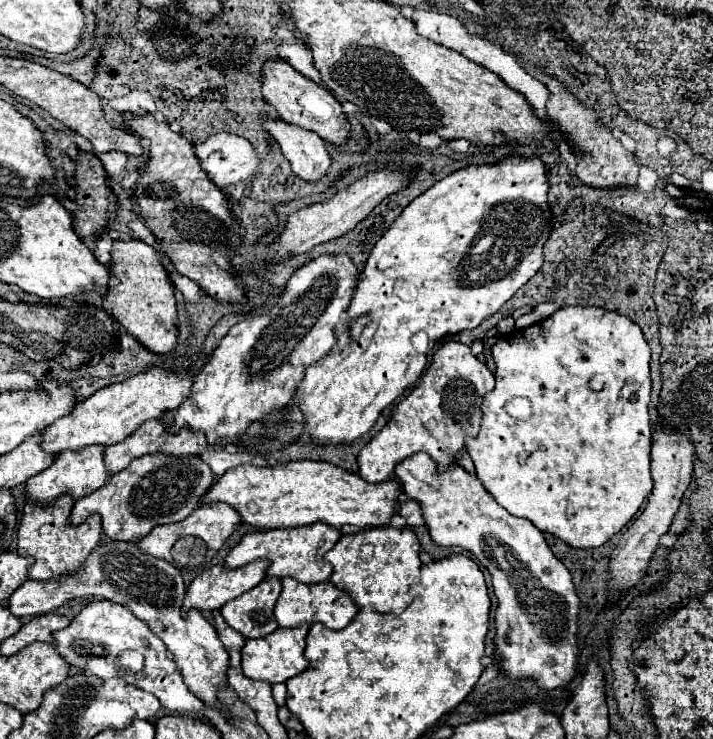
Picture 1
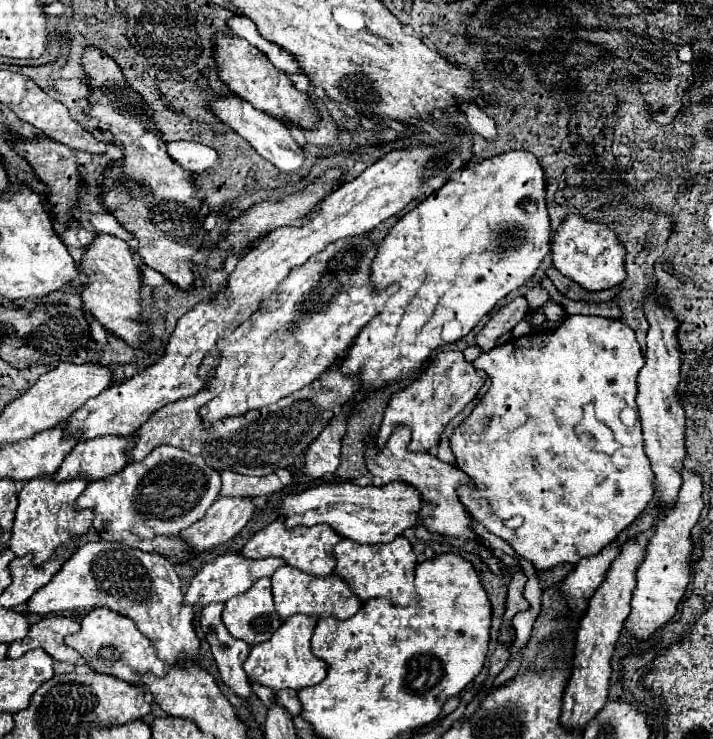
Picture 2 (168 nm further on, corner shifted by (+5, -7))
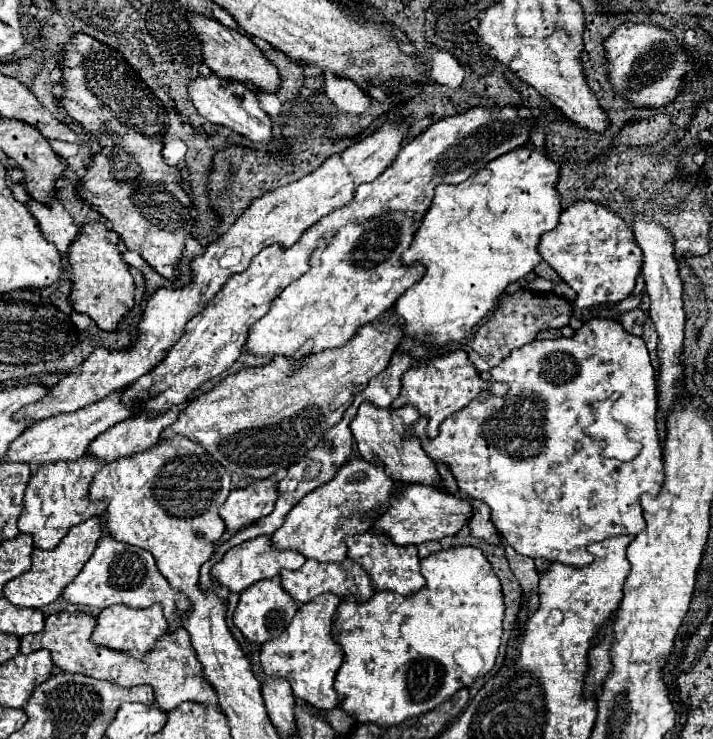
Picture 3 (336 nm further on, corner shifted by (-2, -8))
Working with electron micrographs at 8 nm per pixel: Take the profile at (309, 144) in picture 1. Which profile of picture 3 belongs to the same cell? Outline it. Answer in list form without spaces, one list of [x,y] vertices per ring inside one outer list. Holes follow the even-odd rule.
[[[217,75],[197,77],[189,85],[189,95],[191,95],[197,111],[207,121],[229,127],[235,133],[245,135],[253,143],[259,143],[259,145],[271,145],[273,143],[273,121],[271,121],[271,117],[263,111],[257,95],[253,91],[249,91],[243,83],[231,81],[231,79],[221,79]]]

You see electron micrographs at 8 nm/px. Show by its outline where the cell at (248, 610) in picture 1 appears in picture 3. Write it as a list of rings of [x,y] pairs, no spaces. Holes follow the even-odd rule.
[[[273,577],[273,579],[257,581],[255,585],[251,585],[249,589],[245,589],[241,593],[239,605],[233,613],[233,623],[241,629],[241,633],[251,643],[263,645],[263,643],[279,637],[285,631],[285,627],[289,625],[289,621],[293,619],[295,613],[297,613],[297,603],[287,593],[283,593],[279,577]]]

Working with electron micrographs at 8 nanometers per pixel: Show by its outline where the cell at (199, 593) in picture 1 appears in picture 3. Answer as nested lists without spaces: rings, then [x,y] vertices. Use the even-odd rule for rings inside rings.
[[[267,535],[263,537],[255,537],[251,541],[243,541],[241,545],[229,549],[223,559],[211,569],[211,577],[217,579],[223,587],[227,587],[229,591],[233,593],[243,593],[247,587],[251,587],[253,583],[261,581],[261,579],[267,579],[267,577],[275,577],[279,575],[281,569],[299,569],[303,567],[307,559],[301,555],[301,553],[295,553],[295,551],[275,551],[271,547],[271,539]]]

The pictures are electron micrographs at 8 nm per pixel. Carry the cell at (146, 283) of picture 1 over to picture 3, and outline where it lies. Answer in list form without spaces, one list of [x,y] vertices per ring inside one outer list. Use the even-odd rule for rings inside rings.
[[[103,223],[83,225],[65,255],[73,267],[71,299],[75,301],[75,311],[89,315],[101,329],[115,331],[121,319],[133,309],[135,283],[129,273],[129,265],[117,249],[117,243],[113,243],[107,233],[109,229]]]

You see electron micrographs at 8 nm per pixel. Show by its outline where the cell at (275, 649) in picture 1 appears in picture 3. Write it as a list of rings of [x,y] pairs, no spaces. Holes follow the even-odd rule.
[[[319,595],[311,603],[299,607],[289,627],[273,641],[261,647],[259,659],[267,677],[281,677],[291,683],[293,695],[305,699],[319,709],[335,709],[339,695],[333,689],[333,679],[343,663],[343,651],[331,637],[333,613],[339,605],[337,595]]]

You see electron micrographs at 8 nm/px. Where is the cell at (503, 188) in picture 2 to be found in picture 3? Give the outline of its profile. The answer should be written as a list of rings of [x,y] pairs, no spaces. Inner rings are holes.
[[[519,147],[487,163],[467,181],[459,185],[439,185],[435,189],[433,203],[415,231],[411,245],[401,253],[403,265],[419,263],[425,267],[421,281],[407,289],[393,307],[395,315],[403,319],[401,331],[405,337],[417,339],[427,349],[465,339],[469,331],[497,305],[505,289],[511,283],[525,279],[543,261],[537,243],[543,233],[559,223],[561,215],[561,203],[555,191],[557,179],[559,167],[543,151]]]

